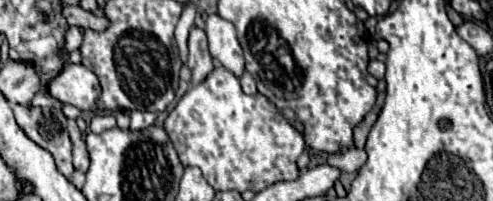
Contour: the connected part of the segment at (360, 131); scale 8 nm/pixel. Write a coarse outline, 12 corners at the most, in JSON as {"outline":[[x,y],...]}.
{"outline":[[378,86],[378,98],[366,118],[354,128],[356,148],[364,148],[368,132],[384,104],[384,90]]}

